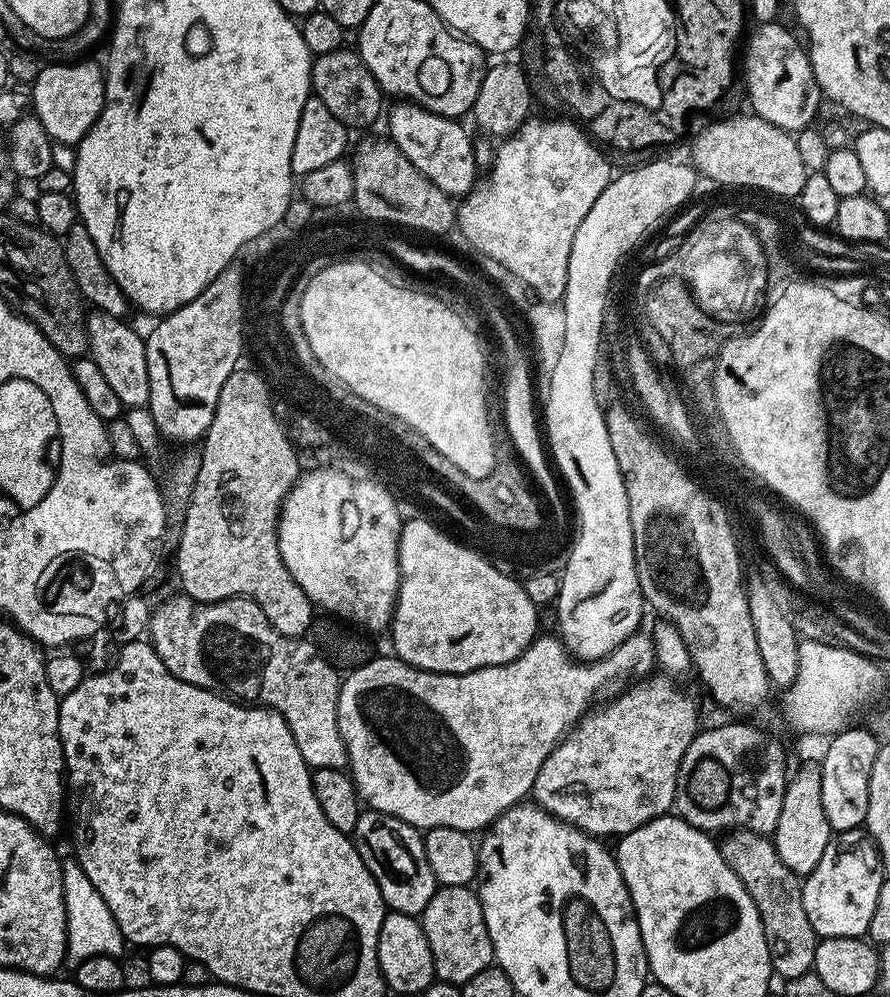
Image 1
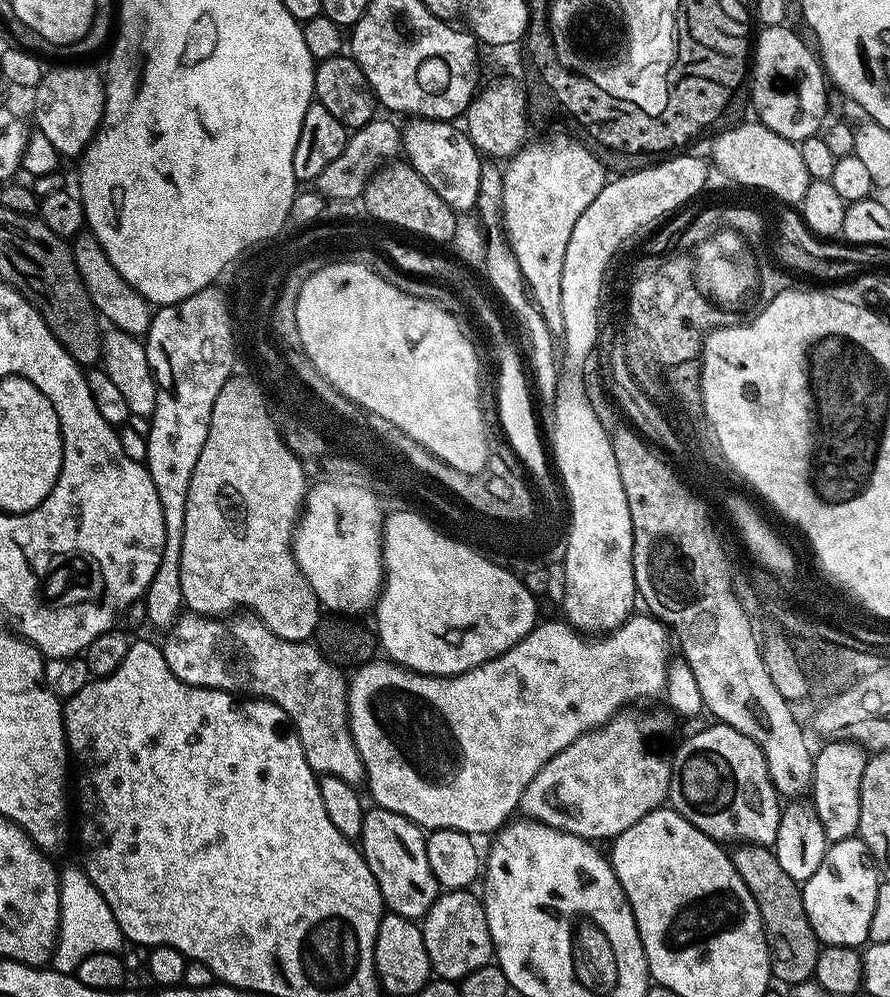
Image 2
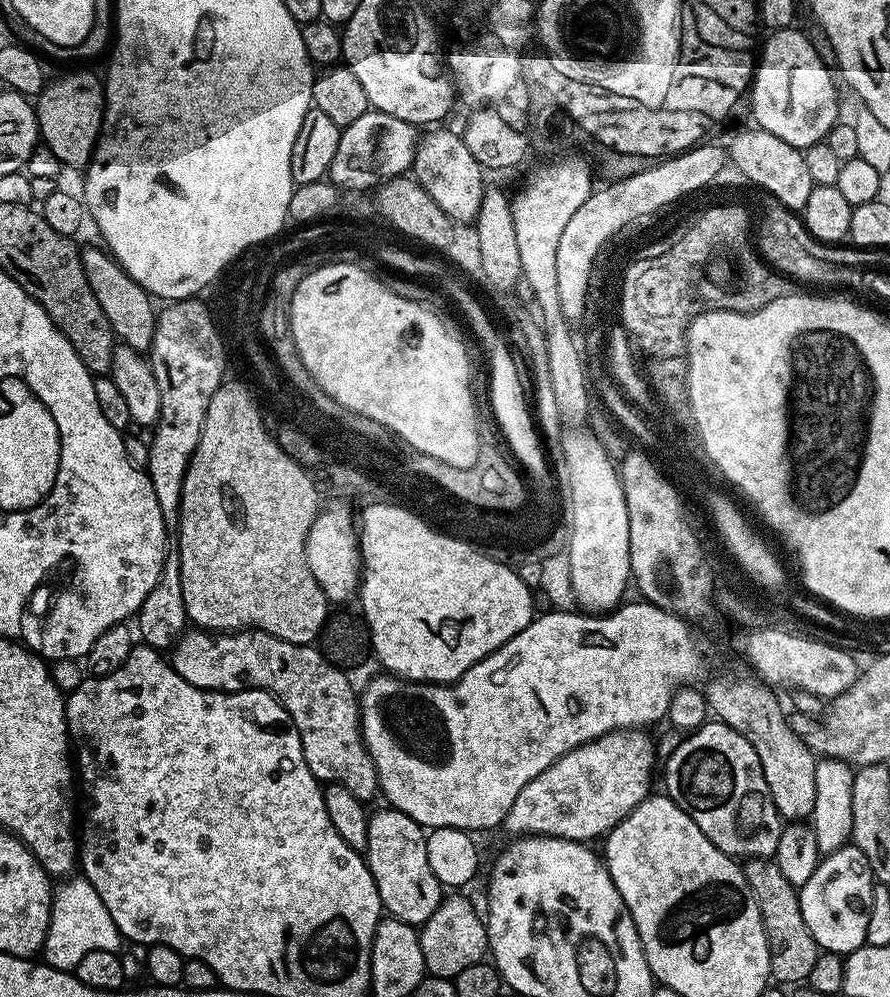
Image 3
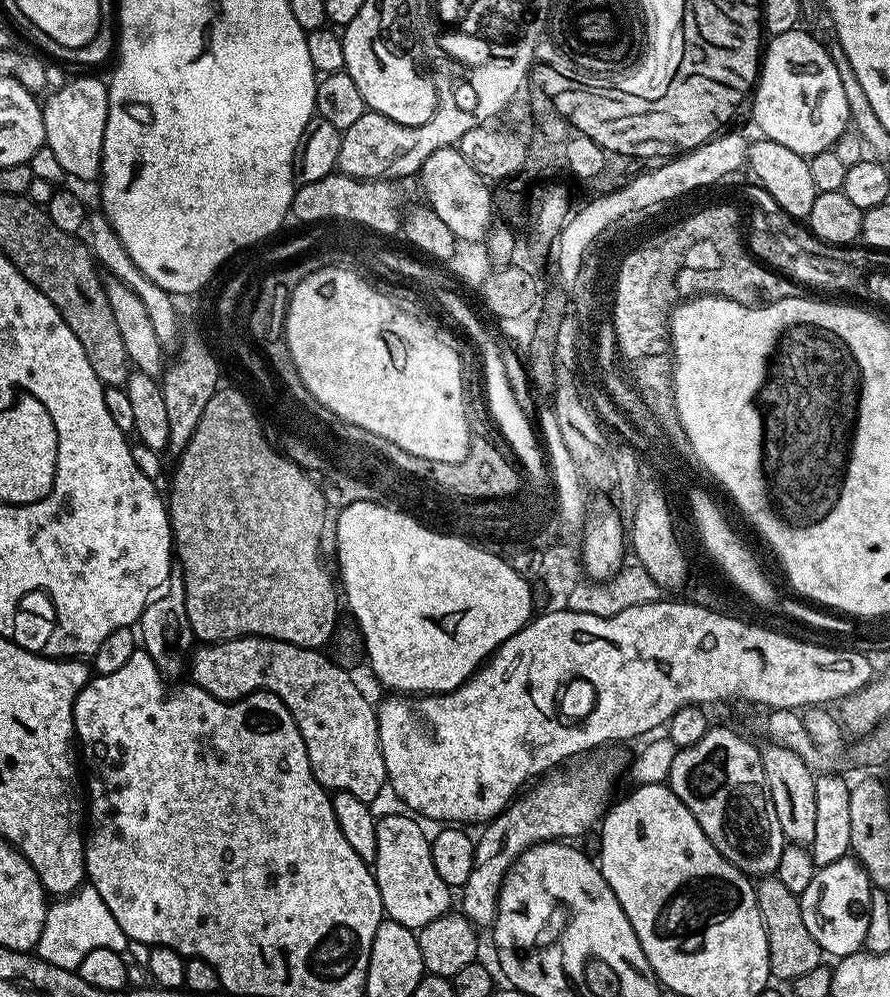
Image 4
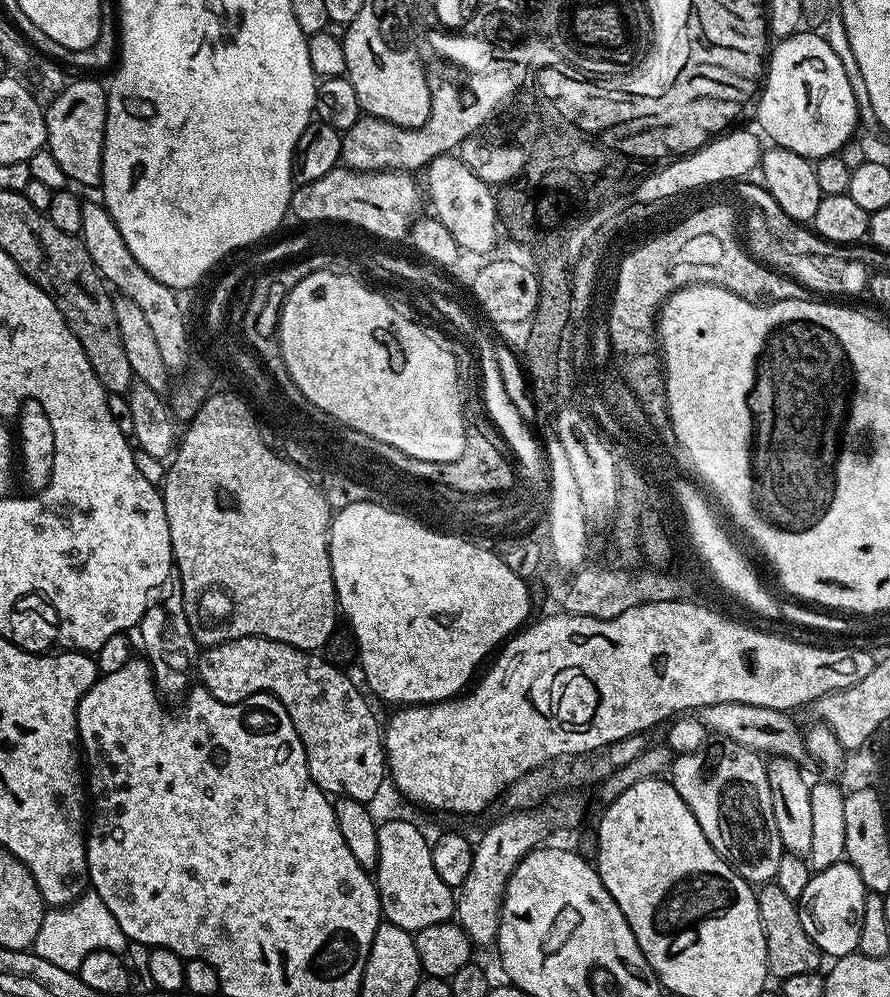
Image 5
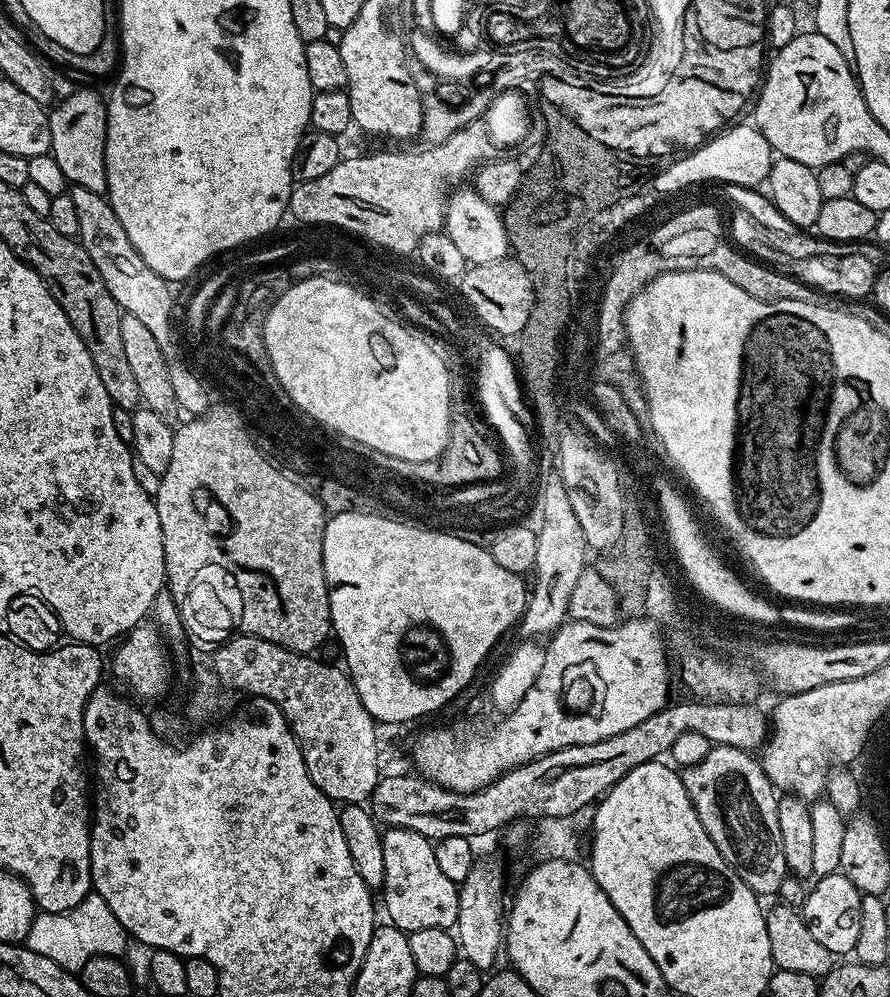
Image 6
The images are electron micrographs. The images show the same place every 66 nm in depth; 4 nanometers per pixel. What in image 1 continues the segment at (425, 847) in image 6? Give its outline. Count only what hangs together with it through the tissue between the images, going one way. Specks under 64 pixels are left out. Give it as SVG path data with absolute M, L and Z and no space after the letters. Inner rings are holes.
M375 810L361 811L354 833L354 843L366 870L378 882L385 905L391 911L419 917L437 890L437 882L426 862L423 835L402 818Z

